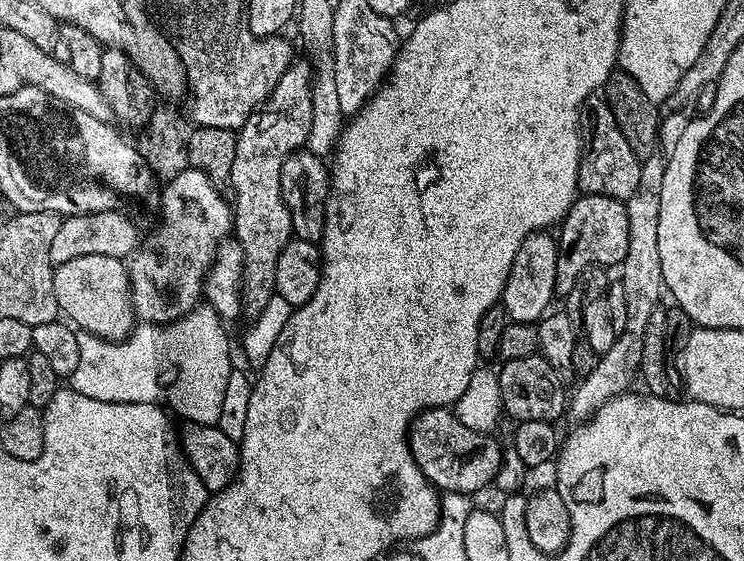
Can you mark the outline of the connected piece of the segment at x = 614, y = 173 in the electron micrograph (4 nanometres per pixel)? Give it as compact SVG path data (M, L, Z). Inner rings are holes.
M593 94L580 109L580 169L579 191L586 196L605 196L627 202L638 190L641 161L630 150L630 142L622 138L610 106L599 95Z

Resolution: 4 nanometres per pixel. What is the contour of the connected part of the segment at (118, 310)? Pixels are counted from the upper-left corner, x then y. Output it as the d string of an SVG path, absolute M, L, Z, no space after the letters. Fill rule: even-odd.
M102 254L72 258L53 267L52 281L57 309L79 331L109 343L124 340L132 332L136 319L131 308L128 269L123 261Z

